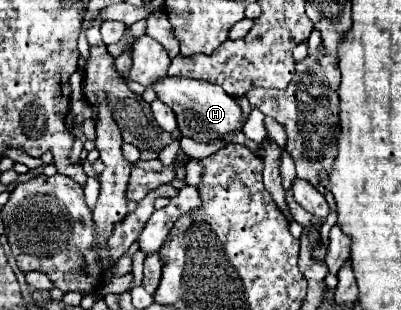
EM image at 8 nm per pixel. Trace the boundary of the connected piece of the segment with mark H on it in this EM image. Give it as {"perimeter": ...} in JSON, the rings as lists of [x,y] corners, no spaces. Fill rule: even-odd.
{"perimeter":[[[162,78],[152,86],[158,94],[158,98],[168,104],[178,120],[178,130],[182,136],[188,136],[196,142],[220,142],[224,140],[224,136],[240,132],[244,126],[244,114],[242,108],[238,106],[238,102],[228,96],[222,88],[218,88],[216,84],[206,84],[202,80],[194,80],[194,78]]]}

